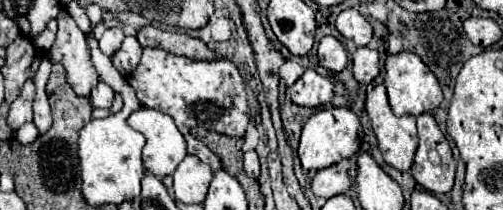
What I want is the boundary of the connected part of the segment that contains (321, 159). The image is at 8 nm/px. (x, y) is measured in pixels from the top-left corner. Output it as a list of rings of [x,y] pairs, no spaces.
[[[327,107],[317,111],[303,125],[299,140],[299,159],[305,171],[319,171],[329,165],[339,163],[341,159],[353,157],[361,147],[363,127],[359,117],[347,107]]]

